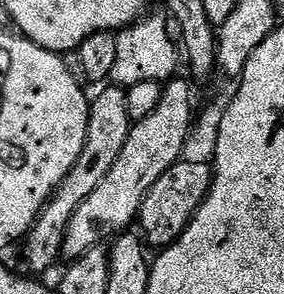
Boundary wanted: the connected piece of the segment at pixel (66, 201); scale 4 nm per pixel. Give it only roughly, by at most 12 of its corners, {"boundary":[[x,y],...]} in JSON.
{"boundary":[[126,89],[90,100],[84,150],[29,236],[26,264],[60,260],[72,216],[104,182],[132,121]]}

